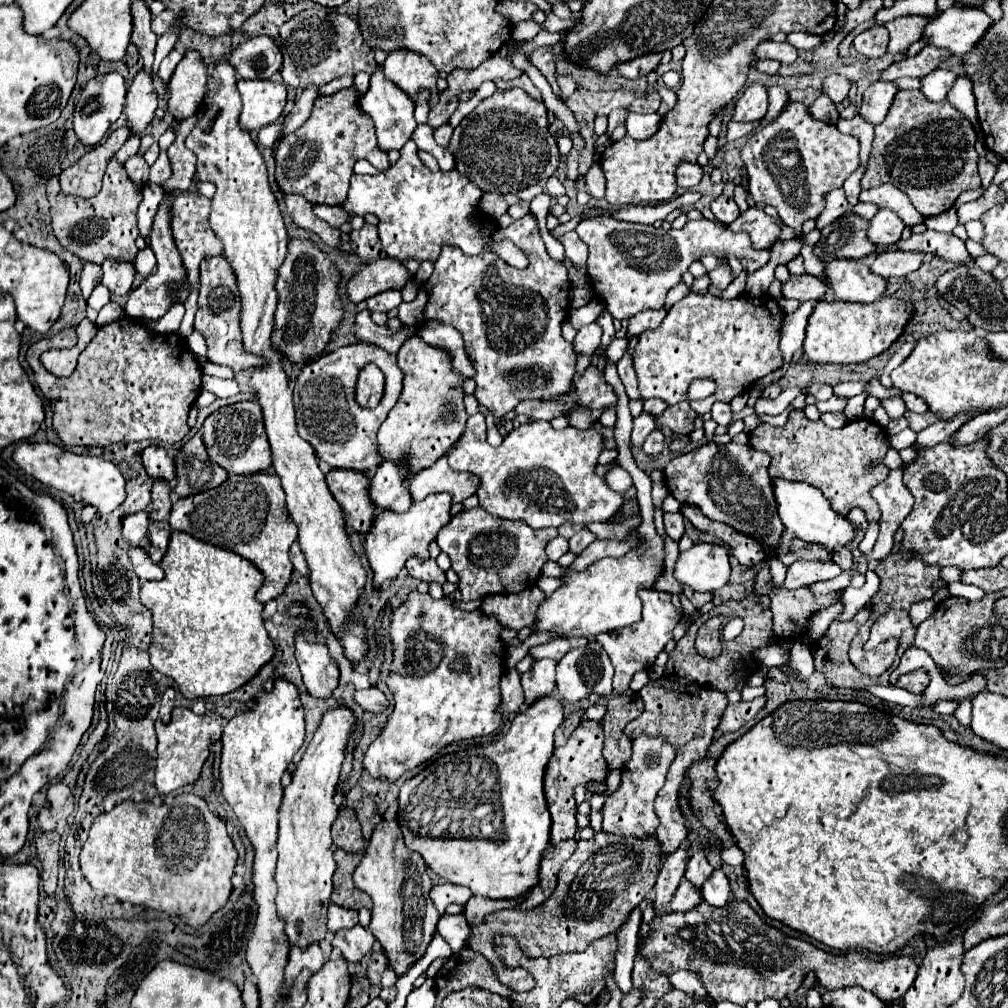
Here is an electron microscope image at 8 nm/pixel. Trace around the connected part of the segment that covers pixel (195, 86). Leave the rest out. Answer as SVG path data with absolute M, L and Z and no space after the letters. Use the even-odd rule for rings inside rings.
M190 50L168 82L168 112L184 120L200 108L208 84L208 72L198 52Z

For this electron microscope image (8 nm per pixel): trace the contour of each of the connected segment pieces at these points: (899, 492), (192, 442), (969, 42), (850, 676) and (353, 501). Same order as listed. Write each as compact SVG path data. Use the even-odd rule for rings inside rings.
M892 470L890 476L872 488L872 498L878 502L882 518L880 518L880 534L872 554L866 554L866 560L876 560L888 556L894 546L894 534L900 528L902 520L912 512L914 496L902 482L902 470Z
M196 432L176 452L174 464L176 464L176 478L178 478L174 492L180 498L194 496L196 492L216 488L228 478L228 472L224 468L220 468L218 464L216 464L216 468L212 468L212 462L208 460L206 446L202 442L200 432Z
M954 4L926 24L922 40L926 46L946 48L952 54L962 56L976 46L988 24L992 24L992 18L982 8Z
M866 604L864 608L858 610L858 614L856 614L852 620L846 620L846 622L834 620L834 622L828 626L828 632L826 632L820 640L816 640L816 642L812 644L812 654L814 654L814 668L816 668L816 672L824 674L826 680L828 680L832 686L836 686L836 688L864 690L864 688L872 686L872 676L860 674L860 672L850 664L850 660L848 660L848 646L850 646L852 638L858 634L860 626L868 620L870 612L872 612L872 606Z
M330 470L326 482L342 506L346 526L356 532L368 532L374 520L374 508L368 500L368 478L354 470Z

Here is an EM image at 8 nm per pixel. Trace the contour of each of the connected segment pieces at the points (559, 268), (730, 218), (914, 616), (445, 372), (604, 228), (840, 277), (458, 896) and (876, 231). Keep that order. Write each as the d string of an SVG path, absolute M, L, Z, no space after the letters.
M526 214L524 218L512 222L508 228L498 228L492 234L492 240L500 242L502 238L512 240L522 252L528 256L528 266L524 270L518 270L510 264L506 264L490 246L486 246L476 256L466 256L456 246L444 246L431 275L431 281L436 276L436 282L432 289L436 288L436 306L428 287L431 286L430 279L420 286L416 300L402 302L398 306L398 318L404 320L404 324L418 324L423 321L436 321L448 324L456 328L464 336L466 354L476 370L474 382L476 382L476 400L486 406L488 410L496 412L496 416L504 416L520 400L534 398L534 400L550 400L564 394L570 394L574 390L574 374L576 374L576 354L572 352L572 344L568 344L562 338L562 324L568 316L568 272L560 260L550 258L544 240L540 242L540 230L538 222L532 214Z
M726 196L714 198L712 204L710 204L710 208L712 208L716 220L720 220L720 222L724 222L724 224L730 224L730 222L734 222L734 220L740 216L738 204L736 204L732 198L726 198Z
M932 599L914 603L909 610L912 623L915 626L918 626L932 615L932 613L936 610L936 607L937 605Z
M408 338L396 358L404 372L404 388L378 430L378 454L394 462L402 476L416 476L442 458L466 428L468 414L462 404L464 376L450 368L448 352L428 346L420 338Z
M612 216L582 218L576 226L576 234L588 244L588 276L598 298L604 300L606 310L616 318L632 318L648 308L664 308L666 294L672 286L682 282L682 274L688 272L694 260L704 254L736 256L746 274L762 268L770 258L770 251L752 248L748 236L732 234L730 228L722 228L712 220L688 220L680 230L664 230L648 224L634 224L614 220Z
M875 253L858 260L830 260L826 262L826 278L834 288L836 300L844 302L874 302L888 290L888 280L870 272L867 261L874 261Z
M446 883L436 884L436 886L442 886L442 888L432 888L430 898L432 898L432 902L434 902L441 917L444 915L444 910L448 904L456 903L464 906L472 896L470 889L461 885Z
M880 208L878 214L870 220L868 238L878 248L886 250L888 246L892 246L892 244L896 244L900 240L902 230L904 230L904 222L898 218L898 214L888 210L888 208Z

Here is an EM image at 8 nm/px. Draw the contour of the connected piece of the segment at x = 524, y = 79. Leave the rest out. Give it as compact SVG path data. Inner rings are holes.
M522 72L518 78L514 78L514 80L510 80L510 82L500 82L500 80L496 80L496 88L498 88L498 90L508 90L508 88L506 88L506 84L508 84L508 88L518 86L518 88L522 88L530 98L534 98L534 100L538 100L538 102L542 102L542 94L540 94L540 90L532 84L532 80L528 78L528 74L526 74L526 72ZM500 84L504 84L504 86L500 88Z

